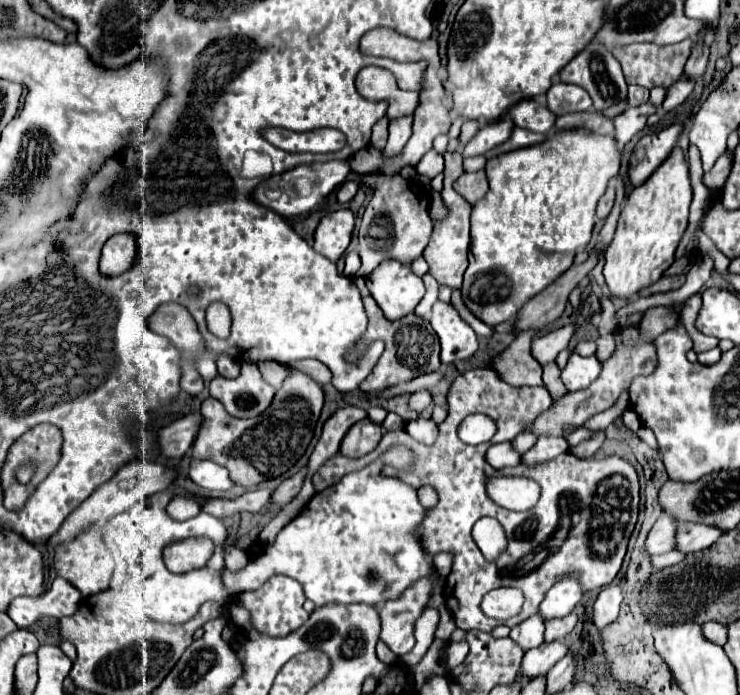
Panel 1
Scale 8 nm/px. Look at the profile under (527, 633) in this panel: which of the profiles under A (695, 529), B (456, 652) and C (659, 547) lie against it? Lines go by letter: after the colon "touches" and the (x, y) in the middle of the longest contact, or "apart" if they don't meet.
A: apart
B: apart
C: apart

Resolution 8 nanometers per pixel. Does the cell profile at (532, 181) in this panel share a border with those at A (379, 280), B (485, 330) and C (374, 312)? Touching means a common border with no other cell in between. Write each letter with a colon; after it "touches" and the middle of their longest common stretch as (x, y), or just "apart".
A: apart
B: touches (472, 312)
C: apart

